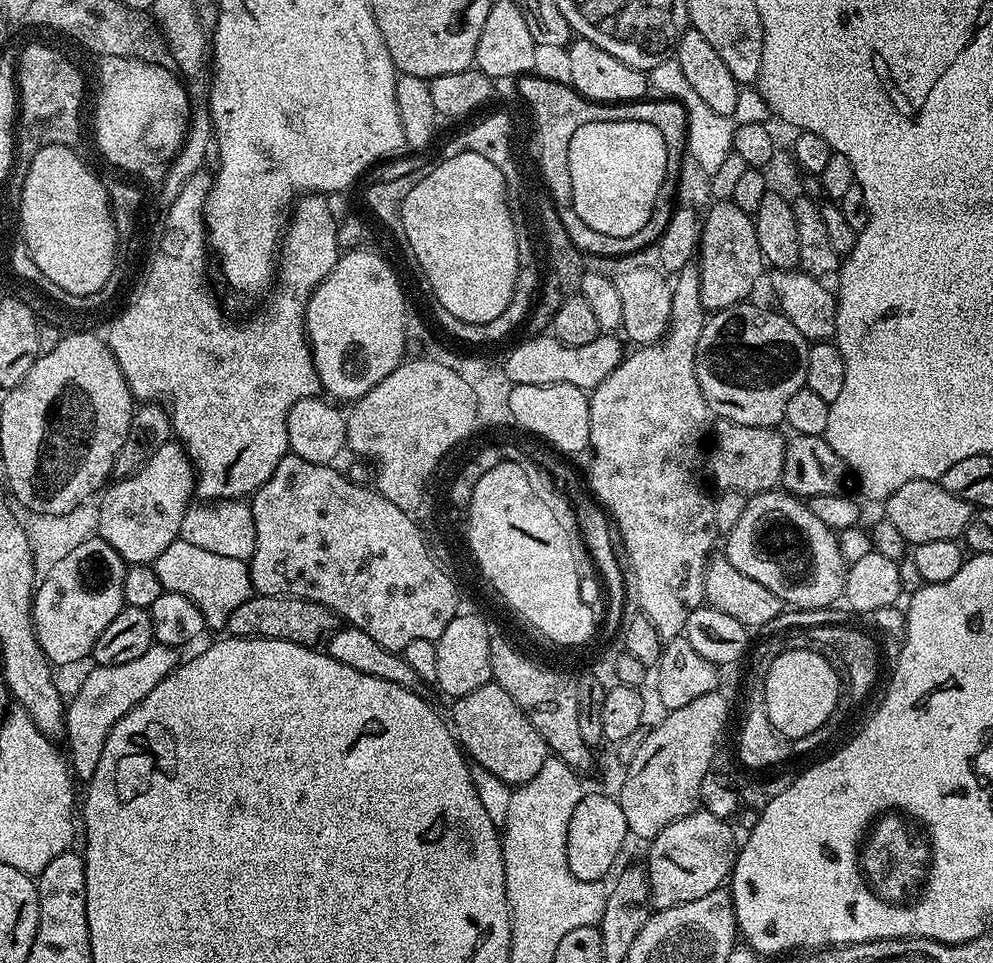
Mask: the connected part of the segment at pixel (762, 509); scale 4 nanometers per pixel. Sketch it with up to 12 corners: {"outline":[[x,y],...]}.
{"outline":[[783,490],[748,496],[723,555],[796,608],[844,595],[837,533]]}

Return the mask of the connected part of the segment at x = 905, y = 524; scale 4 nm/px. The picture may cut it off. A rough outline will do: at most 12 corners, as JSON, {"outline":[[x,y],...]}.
{"outline":[[935,480],[898,486],[883,515],[912,546],[959,541],[973,505]]}

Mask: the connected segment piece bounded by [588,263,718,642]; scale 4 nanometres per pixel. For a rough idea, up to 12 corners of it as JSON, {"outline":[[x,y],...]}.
{"outline":[[695,263],[663,340],[591,389],[588,484],[661,641],[718,533]]}

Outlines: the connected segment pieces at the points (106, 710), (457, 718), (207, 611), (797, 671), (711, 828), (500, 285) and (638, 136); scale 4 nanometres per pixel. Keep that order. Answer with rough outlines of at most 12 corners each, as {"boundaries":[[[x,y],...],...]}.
{"boundaries":[[[152,643],[89,667],[67,701],[66,756],[92,779],[110,730],[182,663]],[[490,682],[451,701],[456,743],[477,769],[529,784],[550,755]],[[179,538],[154,567],[165,592],[223,629],[254,595],[249,561]],[[806,647],[764,676],[774,730],[792,742],[818,730],[842,699],[841,673]],[[697,810],[648,848],[653,909],[718,890],[736,862],[733,825]],[[490,158],[441,159],[402,204],[439,307],[510,306],[522,248]],[[596,122],[569,152],[572,200],[595,232],[644,230],[662,190],[666,142],[650,122]]]}

